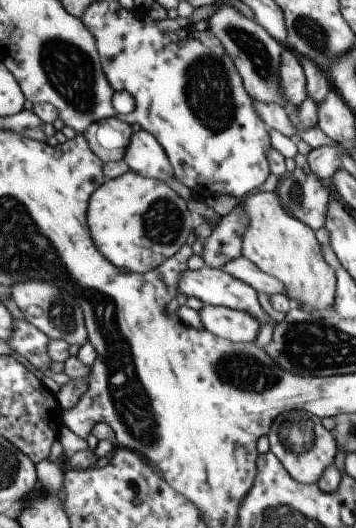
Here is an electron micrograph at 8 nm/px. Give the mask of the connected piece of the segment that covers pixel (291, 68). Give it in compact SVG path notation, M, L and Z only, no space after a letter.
M285 47L281 63L281 81L289 101L300 108L309 99L309 85L306 69L300 56L291 47Z

